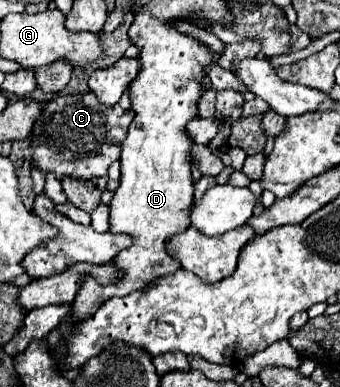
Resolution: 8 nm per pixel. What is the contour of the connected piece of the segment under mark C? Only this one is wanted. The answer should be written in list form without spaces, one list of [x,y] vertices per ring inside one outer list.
[[[127,91],[115,107],[101,105],[91,93],[55,97],[45,105],[43,115],[33,127],[33,165],[43,173],[53,171],[57,177],[105,177],[109,165],[121,157],[121,145],[133,119],[133,109],[129,105]]]

